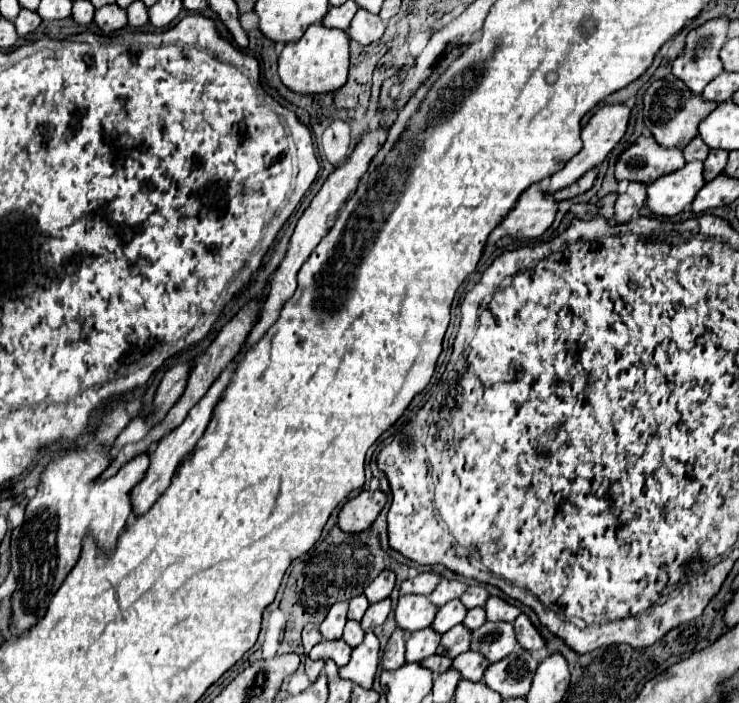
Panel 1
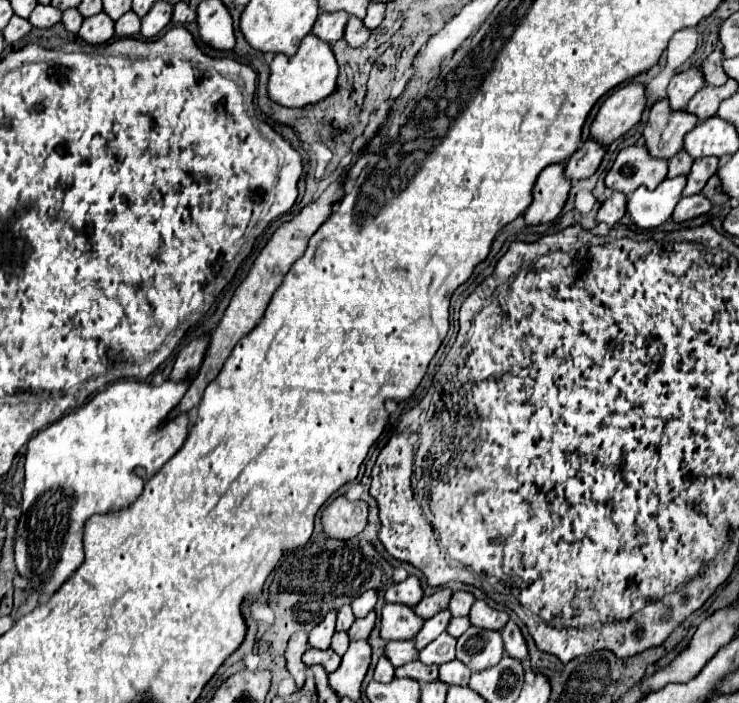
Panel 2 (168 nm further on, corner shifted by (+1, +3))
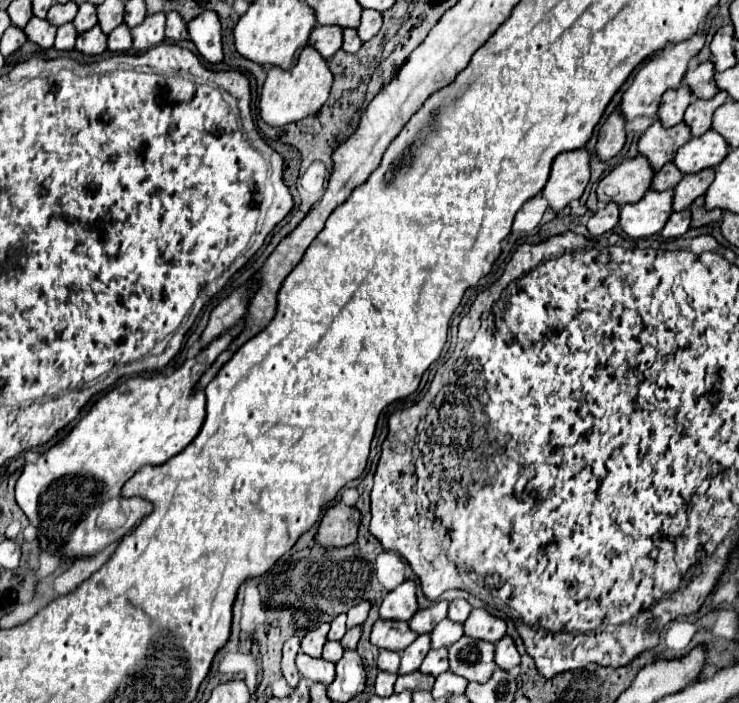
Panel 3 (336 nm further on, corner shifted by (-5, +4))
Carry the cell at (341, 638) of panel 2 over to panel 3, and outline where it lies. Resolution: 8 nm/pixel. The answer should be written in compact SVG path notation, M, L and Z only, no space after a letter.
M328 641L328 643L324 645L322 657L324 657L326 661L336 663L336 661L342 657L342 653L344 653L344 649L342 649L342 643L340 643L340 641Z

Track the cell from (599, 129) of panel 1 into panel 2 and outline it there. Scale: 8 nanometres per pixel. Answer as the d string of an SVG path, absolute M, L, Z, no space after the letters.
M628 82L614 90L600 106L590 138L608 146L640 122L646 108L646 84Z

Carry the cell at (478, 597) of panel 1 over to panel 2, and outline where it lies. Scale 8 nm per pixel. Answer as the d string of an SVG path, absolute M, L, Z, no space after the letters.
M454 592L448 604L448 610L452 616L468 616L470 606L474 604L474 596L470 592Z

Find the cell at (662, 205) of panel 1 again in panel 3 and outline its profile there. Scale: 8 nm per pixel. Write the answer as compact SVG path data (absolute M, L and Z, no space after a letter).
M648 191L638 203L622 205L620 211L620 227L634 239L650 237L666 225L672 215L674 191Z

